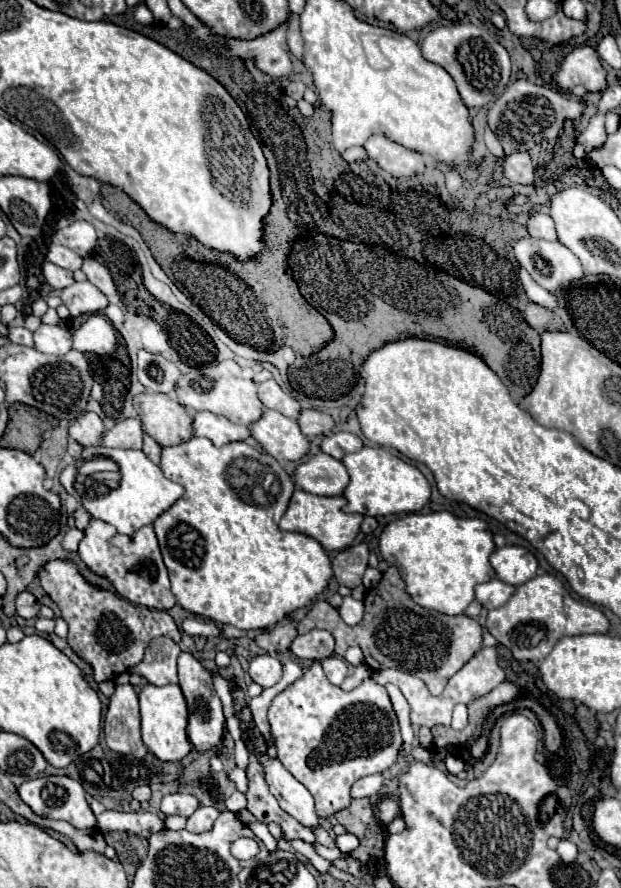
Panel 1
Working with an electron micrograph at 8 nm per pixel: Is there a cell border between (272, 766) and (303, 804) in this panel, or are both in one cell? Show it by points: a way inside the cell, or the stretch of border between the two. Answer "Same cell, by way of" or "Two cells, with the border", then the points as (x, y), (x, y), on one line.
Same cell, by way of (287, 789)

